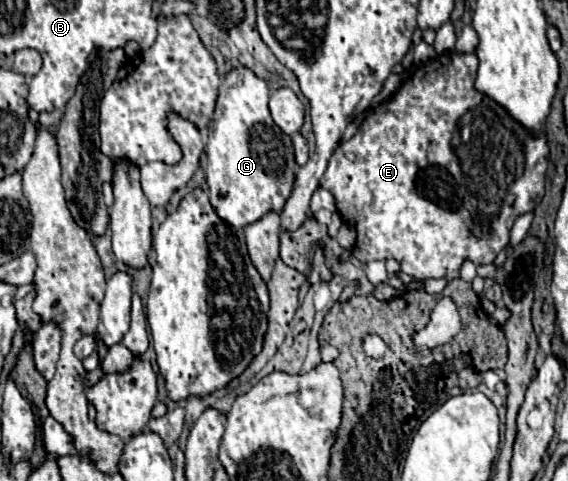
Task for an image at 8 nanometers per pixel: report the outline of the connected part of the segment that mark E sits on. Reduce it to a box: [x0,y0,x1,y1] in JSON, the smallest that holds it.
[321,52,549,280]

